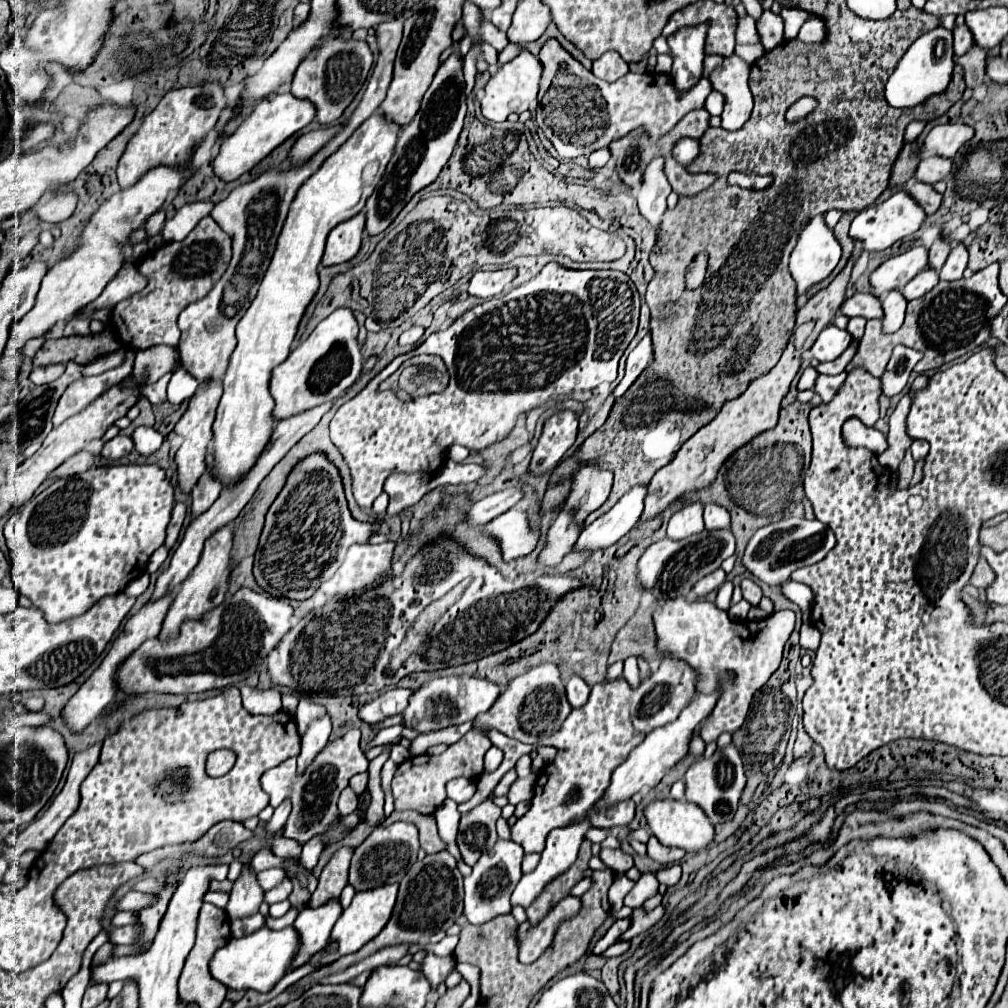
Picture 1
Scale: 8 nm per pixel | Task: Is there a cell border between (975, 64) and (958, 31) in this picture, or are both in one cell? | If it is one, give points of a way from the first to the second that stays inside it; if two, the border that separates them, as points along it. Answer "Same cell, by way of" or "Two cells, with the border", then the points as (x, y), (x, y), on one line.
Two cells, with the border (955, 56), (964, 56), (970, 49), (973, 49), (973, 46), (976, 45)

